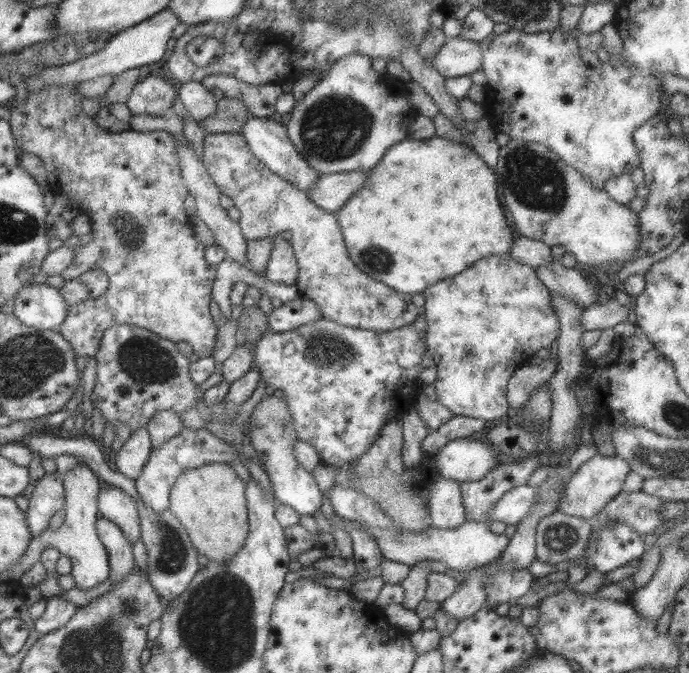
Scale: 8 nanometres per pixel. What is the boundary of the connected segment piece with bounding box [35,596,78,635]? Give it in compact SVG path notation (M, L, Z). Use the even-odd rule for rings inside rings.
M61 596L46 600L42 615L35 620L35 629L40 635L53 632L62 626L74 615L78 607Z

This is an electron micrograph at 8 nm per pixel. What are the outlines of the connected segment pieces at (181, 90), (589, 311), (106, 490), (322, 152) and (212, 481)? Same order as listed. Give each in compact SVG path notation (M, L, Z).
M187 81L176 87L176 98L197 122L217 112L216 98L200 82Z
M611 298L603 305L593 304L584 308L579 316L579 326L583 331L611 329L627 316L628 307Z
M106 485L99 489L98 511L100 518L116 523L131 545L140 540L138 508L132 496L117 487Z
M357 53L348 54L347 56L335 61L335 64L331 65L328 73L323 78L317 79L315 85L313 85L301 100L293 105L289 121L287 122L287 125L285 125L286 135L291 141L291 144L295 147L295 150L301 155L301 158L305 159L307 166L310 166L320 174L351 172L353 170L367 172L377 164L377 161L386 153L386 150L389 147L392 147L396 142L399 142L408 136L408 124L418 116L415 108L412 108L412 104L408 101L408 94L409 91L405 82L400 81L396 77L392 77L389 73L380 74L373 71L373 68L371 67L371 58L368 56Z
M212 463L187 469L173 483L168 510L185 528L188 539L197 551L211 562L225 562L243 546L248 535L244 476L236 466Z

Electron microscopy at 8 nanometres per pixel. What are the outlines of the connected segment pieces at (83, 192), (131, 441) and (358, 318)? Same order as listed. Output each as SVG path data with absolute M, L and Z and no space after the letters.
M67 83L64 85L47 85L46 87L29 91L24 102L18 101L13 95L4 108L9 111L9 126L11 127L11 134L13 135L15 146L21 150L22 154L33 154L41 160L44 168L45 180L48 186L53 191L54 196L63 196L69 200L68 206L73 207L70 202L75 200L76 208L80 213L85 213L90 220L90 236L91 239L83 244L76 244L72 248L72 261L68 267L65 267L60 276L63 279L72 279L85 271L99 269L106 274L108 280L107 290L97 298L87 299L77 304L71 305L65 315L65 320L59 326L58 333L65 341L69 342L71 351L75 353L75 358L82 360L84 358L93 357L99 348L102 334L107 328L117 325L119 323L127 324L131 327L145 329L153 334L158 334L160 338L165 338L173 343L187 342L191 346L192 352L198 358L207 358L212 356L212 351L215 344L215 336L217 333L217 326L212 321L212 316L209 314L209 299L212 282L216 275L216 265L208 264L203 259L203 252L205 246L194 235L191 229L189 214L183 209L183 200L188 195L188 190L184 187L184 182L180 179L180 170L178 167L178 160L175 156L174 149L174 135L165 130L153 130L139 132L131 128L121 132L110 132L105 128L101 128L95 123L92 114L84 114L81 110L82 99L79 93L76 93L76 83Z
M146 428L131 432L117 452L109 456L111 465L123 476L135 480L149 459L151 443Z
M238 132L206 134L201 148L200 161L207 174L240 212L237 223L245 240L273 237L284 230L291 233L289 243L298 266L298 296L312 300L325 320L373 331L391 331L415 321L420 311L412 303L402 301L400 294L353 264L332 213L315 206L305 192L261 164Z

